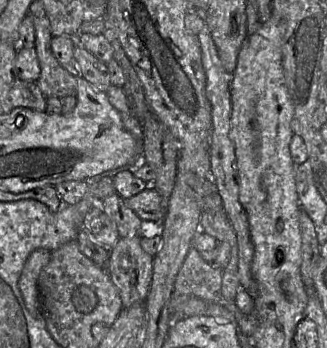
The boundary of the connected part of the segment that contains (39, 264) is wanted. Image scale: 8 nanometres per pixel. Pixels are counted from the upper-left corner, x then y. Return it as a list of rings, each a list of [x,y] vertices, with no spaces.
[[[39,248],[27,257],[18,280],[18,287],[28,311],[35,317],[42,316],[38,278],[48,264],[52,251]]]

